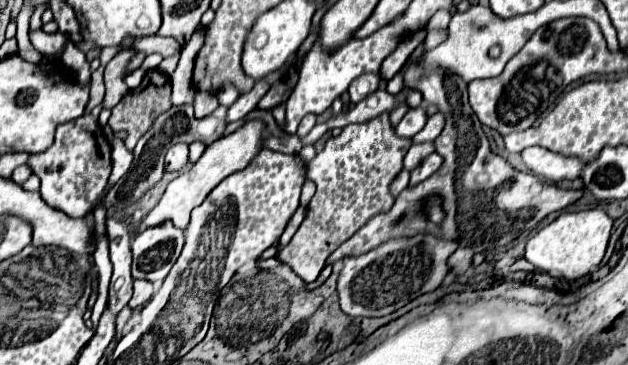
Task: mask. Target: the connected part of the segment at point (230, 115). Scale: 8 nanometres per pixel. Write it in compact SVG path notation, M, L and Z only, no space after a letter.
M265 79L257 81L251 91L243 93L243 95L229 107L229 111L227 111L227 123L233 123L233 121L239 121L239 119L247 117L247 115L255 109L255 105L259 103L259 99L261 99L267 91L269 91L269 83L267 83Z

